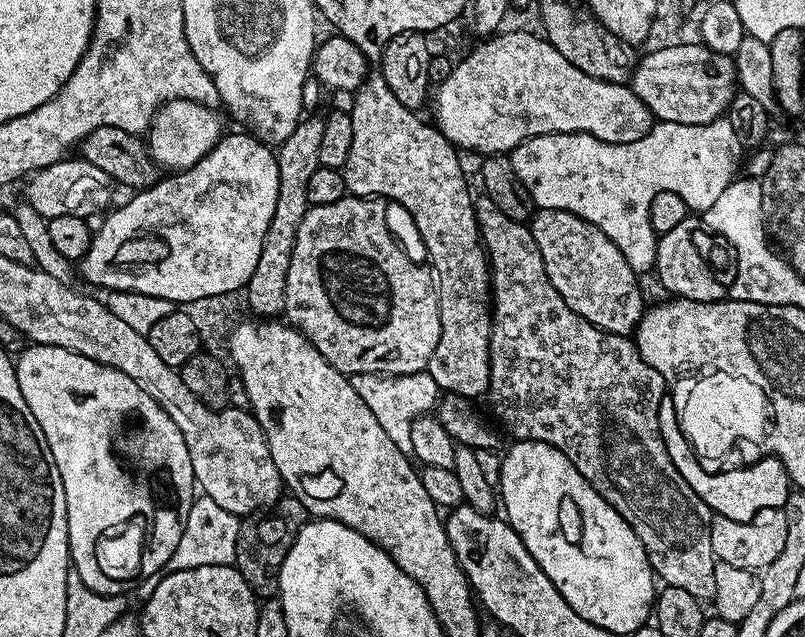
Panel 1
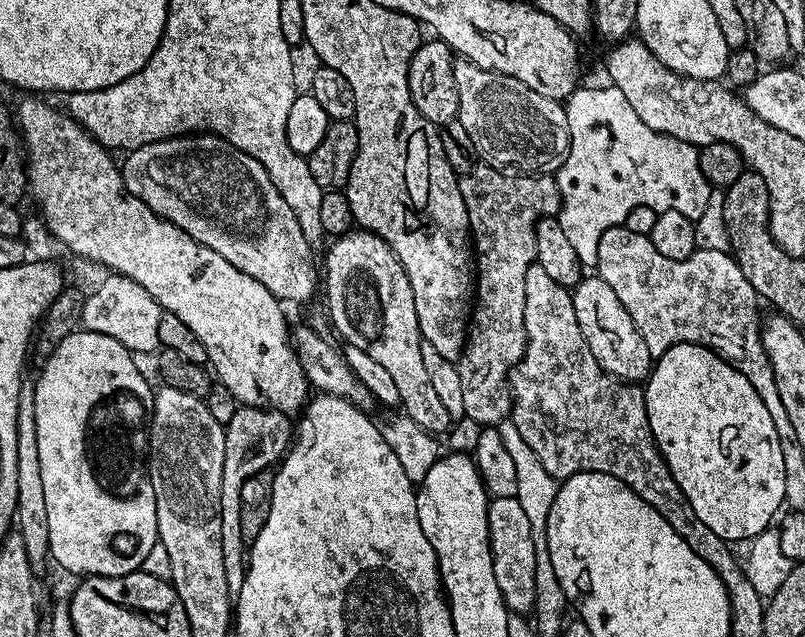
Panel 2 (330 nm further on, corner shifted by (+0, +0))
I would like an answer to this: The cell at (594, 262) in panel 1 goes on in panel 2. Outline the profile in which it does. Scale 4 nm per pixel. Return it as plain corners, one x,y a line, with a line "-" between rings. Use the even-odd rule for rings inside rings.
598,274
591,275
585,275
580,283
571,289
574,314
590,346
590,354
594,354
594,358
604,367
605,372
621,382
647,381
654,358
650,350
646,350
646,342
642,342
642,334
638,334
638,326
634,326
634,318
626,314
626,306
618,302
618,294
614,294
614,290
606,286
604,279

